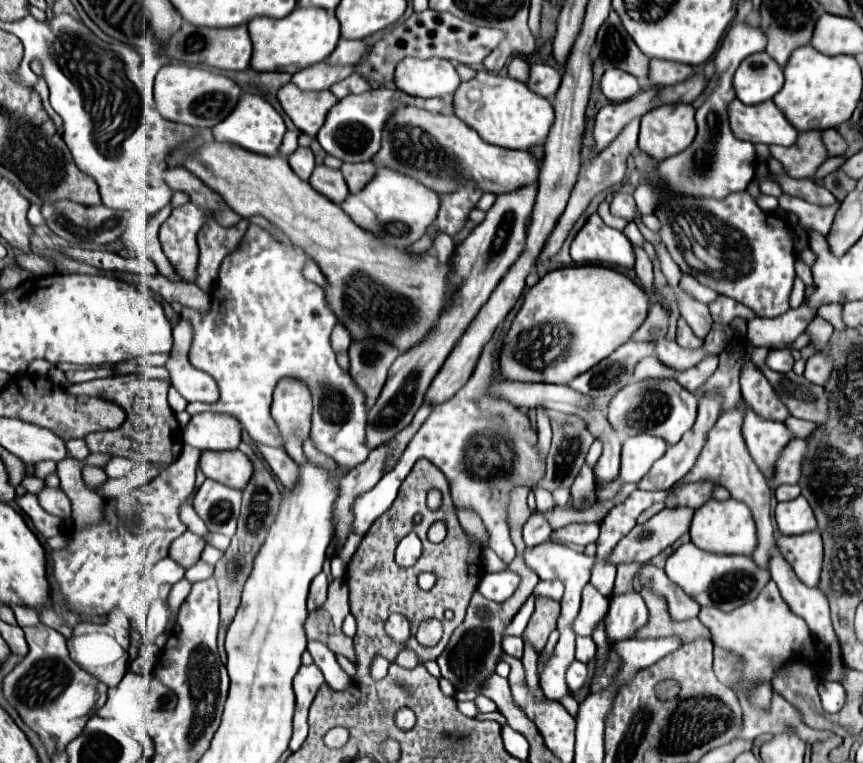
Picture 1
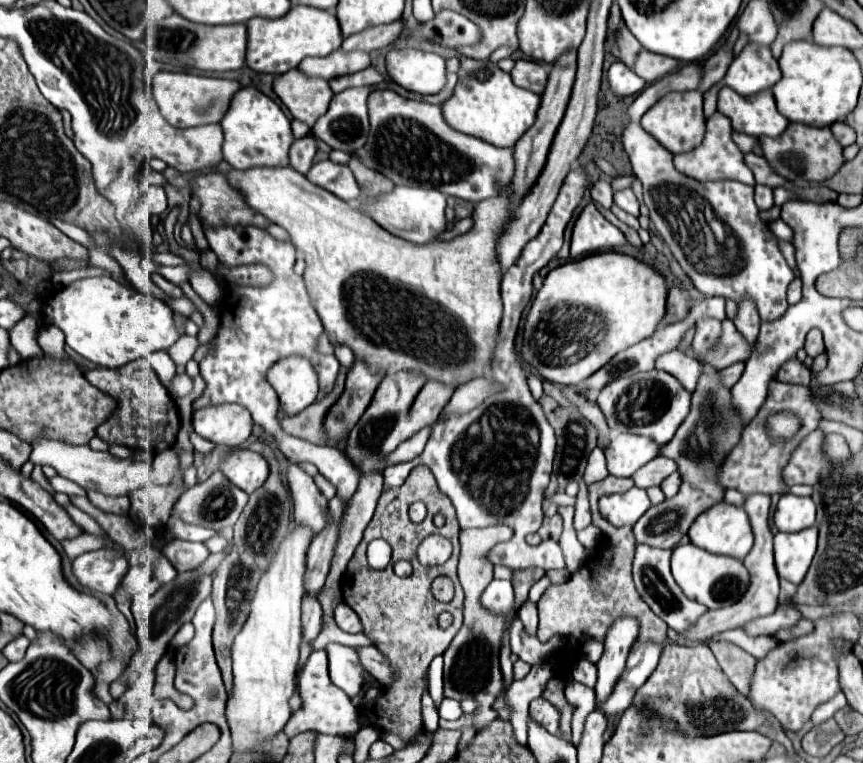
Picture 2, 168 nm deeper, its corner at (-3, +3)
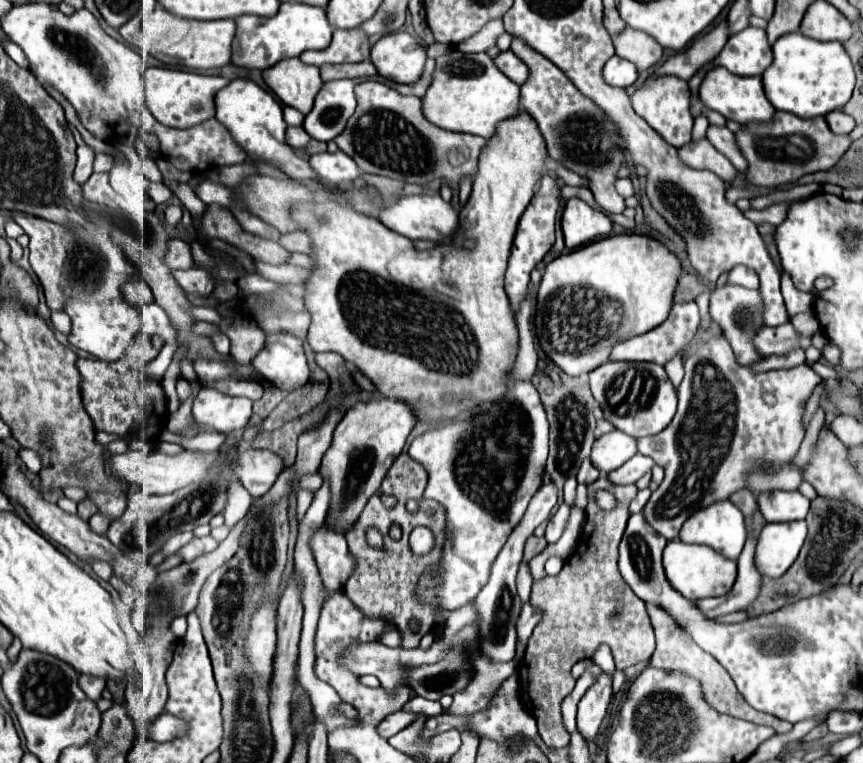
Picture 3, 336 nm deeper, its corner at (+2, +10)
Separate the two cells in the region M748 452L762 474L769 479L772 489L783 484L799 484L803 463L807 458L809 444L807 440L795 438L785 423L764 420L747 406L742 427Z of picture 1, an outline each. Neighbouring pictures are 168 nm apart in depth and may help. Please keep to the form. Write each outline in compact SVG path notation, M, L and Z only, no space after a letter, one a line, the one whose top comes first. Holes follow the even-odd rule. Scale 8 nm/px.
M747 406L747 412L742 427L748 452L762 474L771 479L776 472L777 461L788 442L795 435L788 430L785 423L764 420Z
M794 438L780 454L769 484L772 489L783 484L799 484L803 463L807 458L809 444L807 440Z

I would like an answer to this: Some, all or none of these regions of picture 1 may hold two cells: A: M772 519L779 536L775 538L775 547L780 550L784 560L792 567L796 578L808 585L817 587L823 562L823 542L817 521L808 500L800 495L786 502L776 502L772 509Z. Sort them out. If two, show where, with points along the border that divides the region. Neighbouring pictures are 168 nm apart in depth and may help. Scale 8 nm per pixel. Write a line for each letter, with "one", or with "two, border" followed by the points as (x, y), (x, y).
A: two, border (816, 530), (808, 530), (799, 534), (779, 534)

